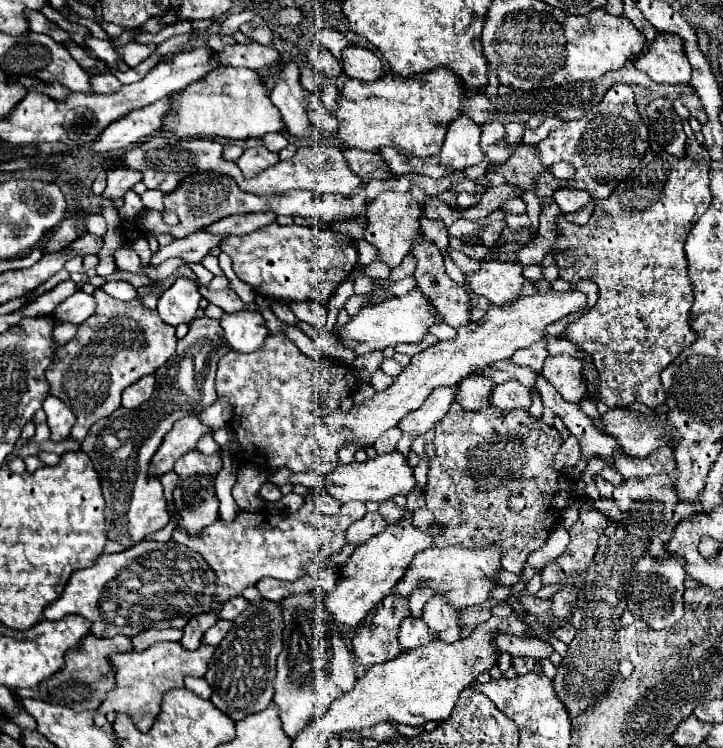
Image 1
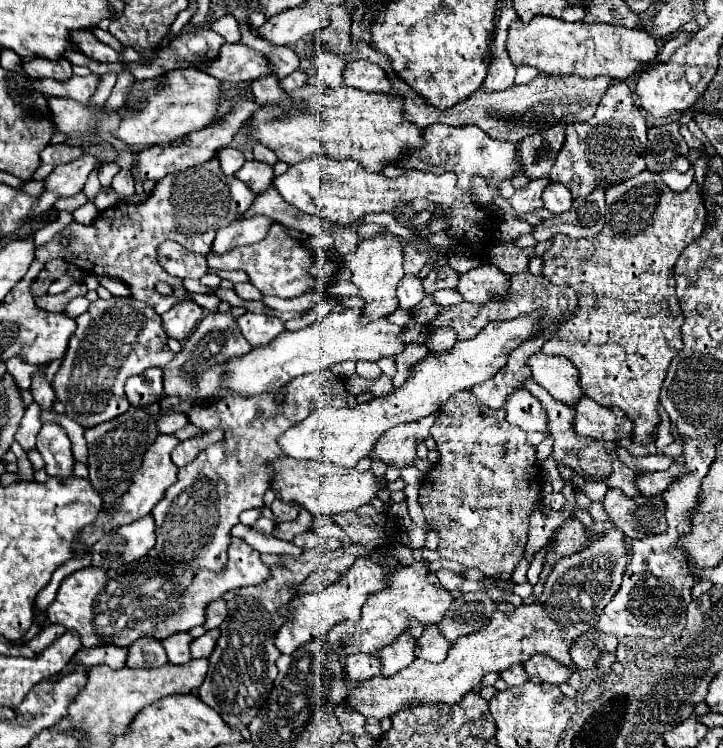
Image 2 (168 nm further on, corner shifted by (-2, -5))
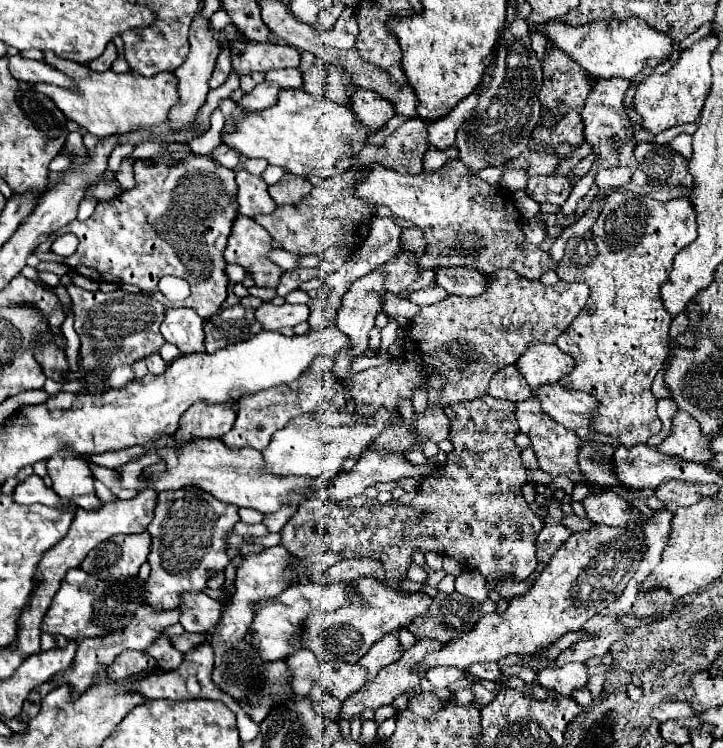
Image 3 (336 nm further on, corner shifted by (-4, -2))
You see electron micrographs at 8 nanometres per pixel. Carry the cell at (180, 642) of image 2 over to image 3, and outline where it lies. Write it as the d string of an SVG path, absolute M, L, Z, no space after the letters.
M159 636L145 652L155 658L157 670L163 670L163 672L179 666L179 662L183 658L183 654L171 646L171 642L169 642L167 636Z

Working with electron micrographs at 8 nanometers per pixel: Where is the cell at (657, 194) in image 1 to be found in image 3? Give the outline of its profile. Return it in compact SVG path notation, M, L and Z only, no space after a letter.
M613 192L605 200L603 212L593 228L587 234L567 242L565 256L555 268L559 280L585 282L591 288L585 308L555 342L563 352L575 358L575 368L561 380L561 386L595 396L599 408L591 412L591 428L599 434L617 438L625 448L645 444L651 434L661 430L661 420L655 412L657 398L651 392L651 382L663 368L663 362L669 354L671 316L663 310L659 286L667 282L675 254L695 240L695 234L695 210L691 210L689 198L657 202L651 198L647 200L647 196L639 198L629 192Z

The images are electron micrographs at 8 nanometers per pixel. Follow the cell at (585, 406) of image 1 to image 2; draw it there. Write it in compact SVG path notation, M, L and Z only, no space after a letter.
M527 377L521 387L527 389L533 397L537 397L539 403L543 405L545 413L547 413L549 433L551 433L551 437L553 437L553 441L555 441L555 443L553 443L553 459L555 459L555 463L561 461L561 463L565 463L567 467L575 469L577 475L583 475L583 477L587 477L587 479L591 479L591 481L603 481L603 483L607 483L609 487L619 487L621 491L625 491L625 495L631 495L631 497L637 495L637 489L635 489L635 485L633 485L635 473L617 459L617 455L615 455L615 451L613 451L613 445L597 443L597 441L593 441L593 439L585 439L585 437L581 437L581 435L577 435L575 429L573 429L573 409L571 409L569 405L565 405L565 403L555 401L543 387L539 387L537 383L533 383L533 377Z

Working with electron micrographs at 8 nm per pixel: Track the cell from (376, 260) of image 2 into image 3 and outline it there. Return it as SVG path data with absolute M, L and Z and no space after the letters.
M377 270L377 272L371 272L359 280L355 280L351 284L351 288L343 294L341 298L341 308L337 310L337 320L335 320L335 326L349 338L351 346L347 350L341 350L337 356L335 356L335 366L331 370L331 374L343 382L349 378L349 372L351 372L351 364L355 358L363 356L365 350L369 348L369 330L375 326L375 316L377 312L381 312L381 294L385 292L383 290L383 282L387 280L387 274L383 270Z

